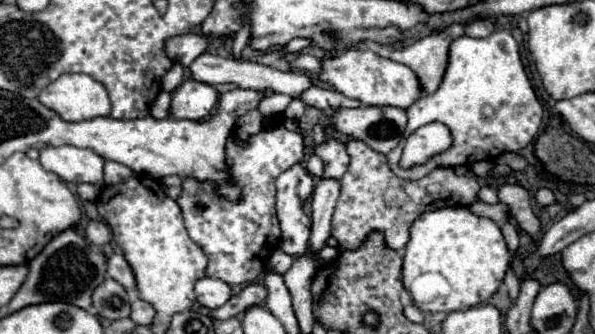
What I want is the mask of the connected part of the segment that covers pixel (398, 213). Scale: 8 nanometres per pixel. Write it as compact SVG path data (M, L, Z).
M349 141L345 145L351 163L347 173L341 177L341 195L337 199L337 209L333 213L333 221L331 221L331 235L337 239L341 249L349 249L355 251L361 247L361 243L365 243L365 237L371 231L381 231L385 237L385 245L393 251L403 251L403 247L409 241L409 225L423 213L423 211L431 211L431 209L439 209L439 207L447 207L447 205L467 205L477 201L477 191L479 191L479 183L473 175L455 175L455 171L451 167L437 167L433 169L425 179L419 181L407 181L397 177L389 165L387 165L387 157L369 149L363 141Z

